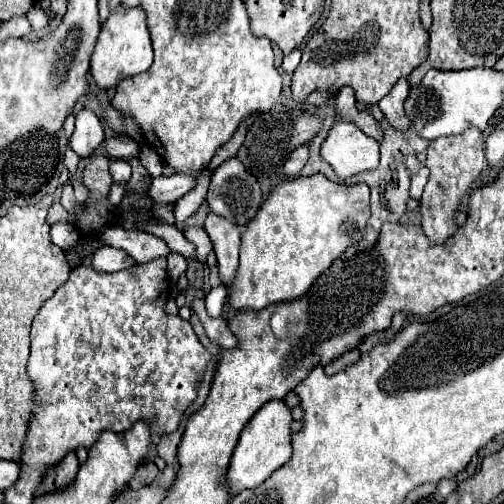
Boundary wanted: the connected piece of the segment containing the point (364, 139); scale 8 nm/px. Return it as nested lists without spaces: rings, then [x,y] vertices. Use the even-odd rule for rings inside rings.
[[[337,121],[321,145],[321,157],[335,169],[339,179],[347,179],[351,175],[375,169],[379,165],[379,143],[373,137],[365,135],[357,125]]]

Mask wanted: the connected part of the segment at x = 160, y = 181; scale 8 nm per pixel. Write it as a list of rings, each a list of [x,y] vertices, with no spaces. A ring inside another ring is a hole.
[[[175,173],[171,177],[155,177],[151,181],[151,187],[149,187],[147,195],[155,203],[175,203],[179,197],[183,197],[187,191],[193,189],[199,175],[201,173],[193,173],[193,175]]]

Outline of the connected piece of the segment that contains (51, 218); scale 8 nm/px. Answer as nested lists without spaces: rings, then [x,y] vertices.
[[[53,203],[51,209],[49,209],[49,215],[47,215],[47,221],[49,223],[55,223],[55,221],[67,221],[69,213],[59,205],[59,203]]]

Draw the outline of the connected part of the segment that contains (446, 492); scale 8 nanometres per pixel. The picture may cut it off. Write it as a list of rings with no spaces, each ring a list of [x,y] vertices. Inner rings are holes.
[[[451,477],[441,479],[439,485],[437,485],[437,495],[445,499],[445,497],[449,497],[449,495],[455,491],[455,487],[457,487],[457,479],[455,479],[455,477],[453,477],[453,479],[451,479]]]

